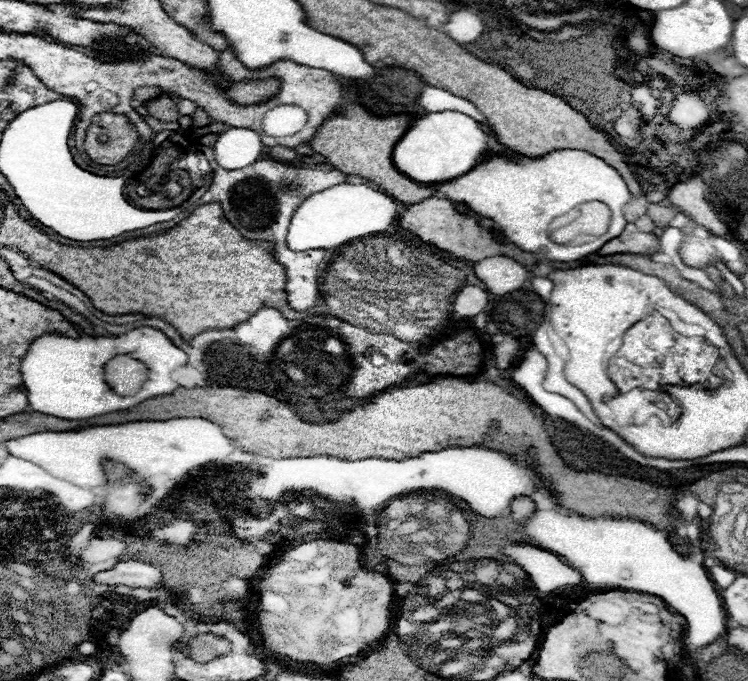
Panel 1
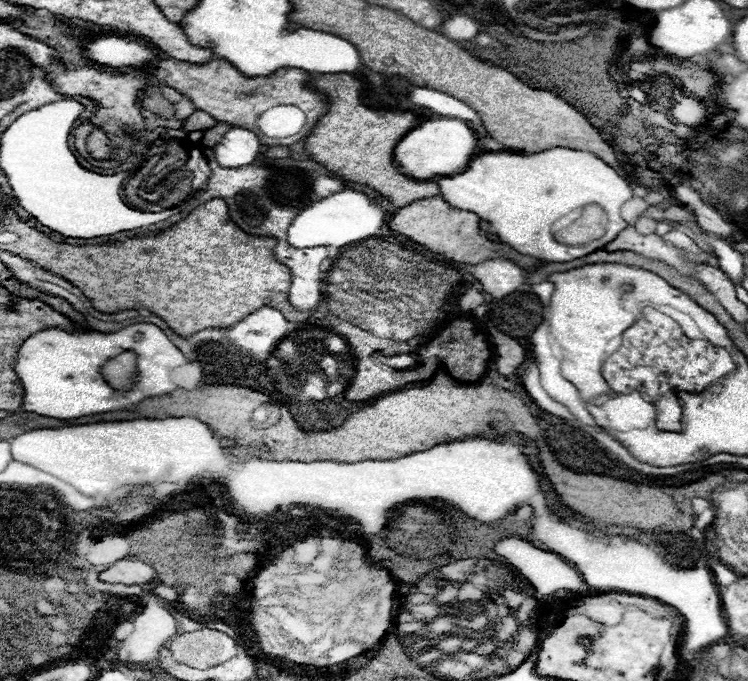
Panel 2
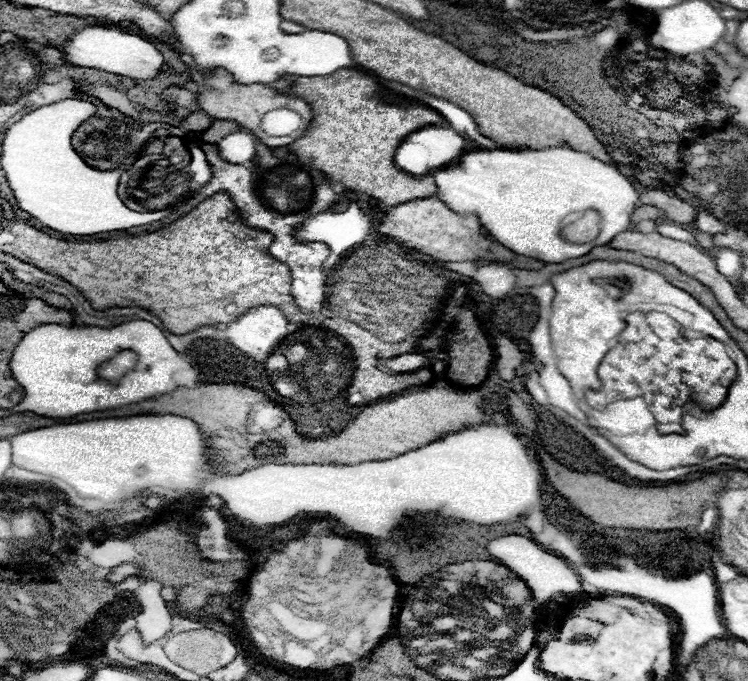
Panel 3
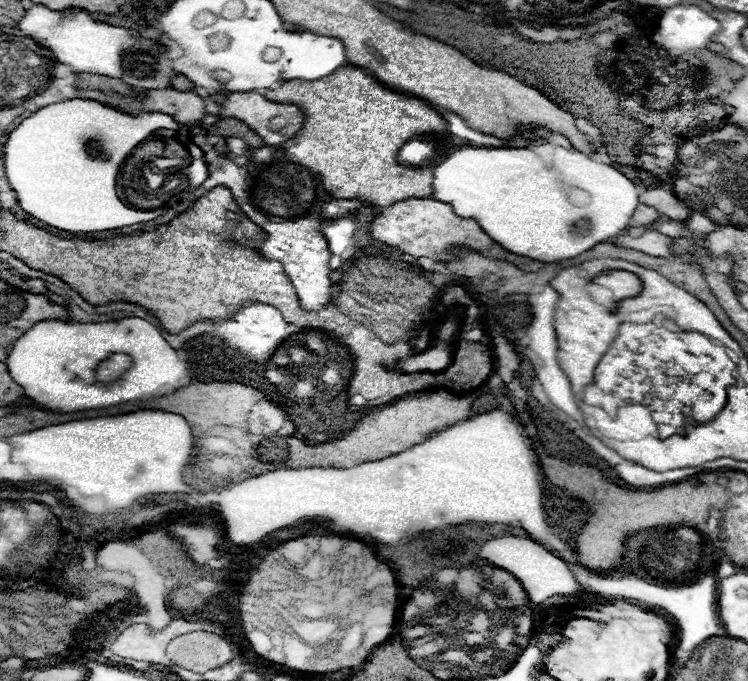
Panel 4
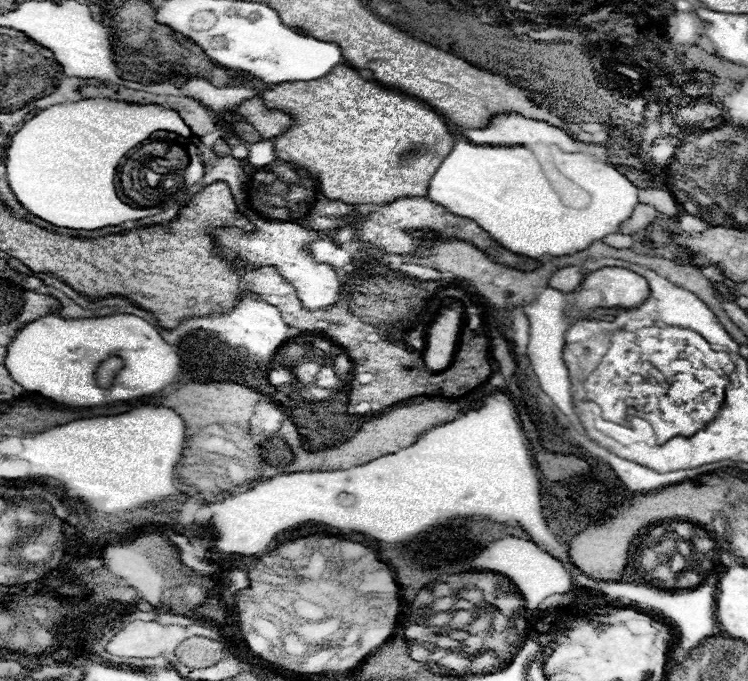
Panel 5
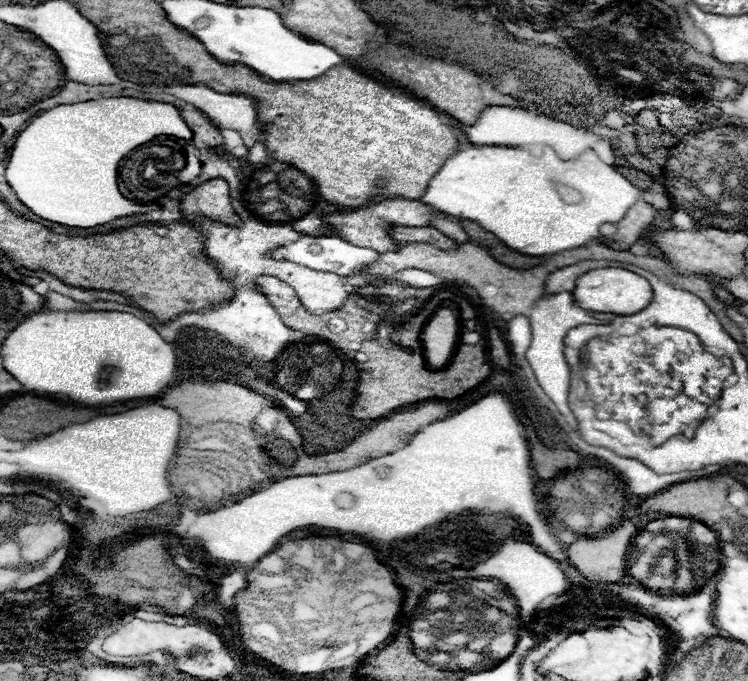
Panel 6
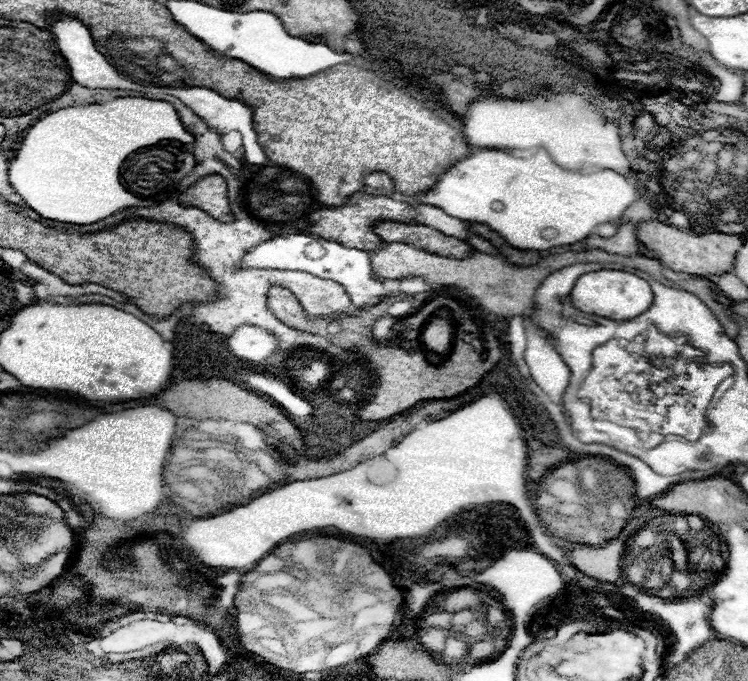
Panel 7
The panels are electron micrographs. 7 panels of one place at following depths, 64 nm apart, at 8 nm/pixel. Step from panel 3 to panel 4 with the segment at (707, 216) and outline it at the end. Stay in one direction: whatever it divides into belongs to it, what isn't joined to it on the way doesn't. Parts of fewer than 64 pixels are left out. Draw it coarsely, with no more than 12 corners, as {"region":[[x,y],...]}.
{"region":[[690,214],[686,220],[686,228],[696,234],[708,234],[716,230],[702,214]]}

